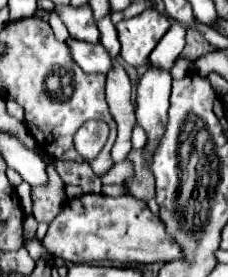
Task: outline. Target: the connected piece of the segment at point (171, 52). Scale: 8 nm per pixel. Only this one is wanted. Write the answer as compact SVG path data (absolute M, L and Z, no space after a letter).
M173 23L169 27L169 31L161 37L161 41L157 43L157 47L153 49L151 53L151 63L159 65L159 67L165 67L165 69L171 69L177 55L181 53L185 45L185 27L181 27L179 23Z

